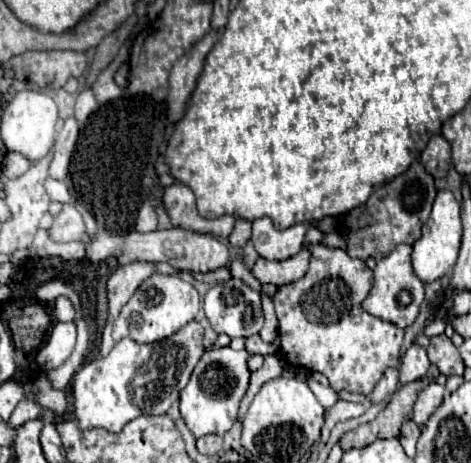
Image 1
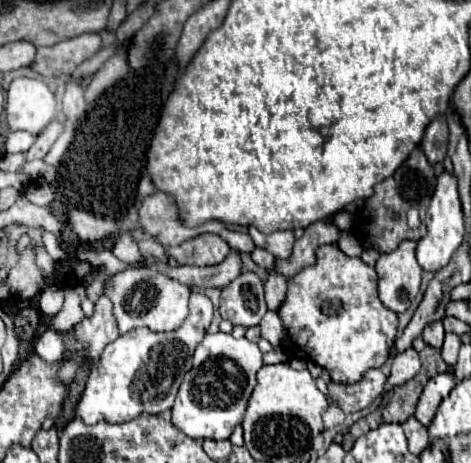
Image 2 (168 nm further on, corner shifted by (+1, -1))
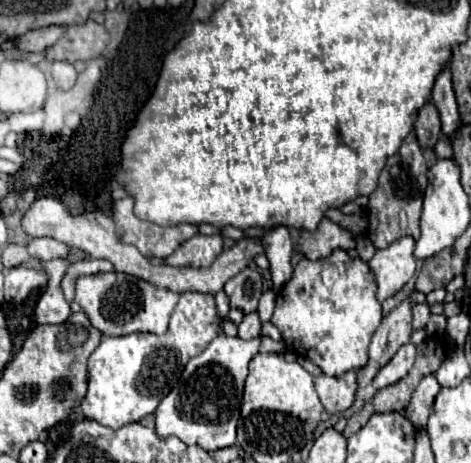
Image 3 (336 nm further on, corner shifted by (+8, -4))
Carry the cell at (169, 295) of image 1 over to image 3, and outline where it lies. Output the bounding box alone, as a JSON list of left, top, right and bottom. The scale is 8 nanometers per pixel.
[76,272,178,336]

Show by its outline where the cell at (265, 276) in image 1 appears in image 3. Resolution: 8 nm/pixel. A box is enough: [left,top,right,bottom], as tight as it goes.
[300,218,356,260]

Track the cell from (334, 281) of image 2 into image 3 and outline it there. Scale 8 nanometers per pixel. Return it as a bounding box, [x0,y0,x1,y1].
[270,250,382,376]

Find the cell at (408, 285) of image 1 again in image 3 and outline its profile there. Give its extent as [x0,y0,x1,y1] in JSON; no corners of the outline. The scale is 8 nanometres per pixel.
[368,236,416,302]

